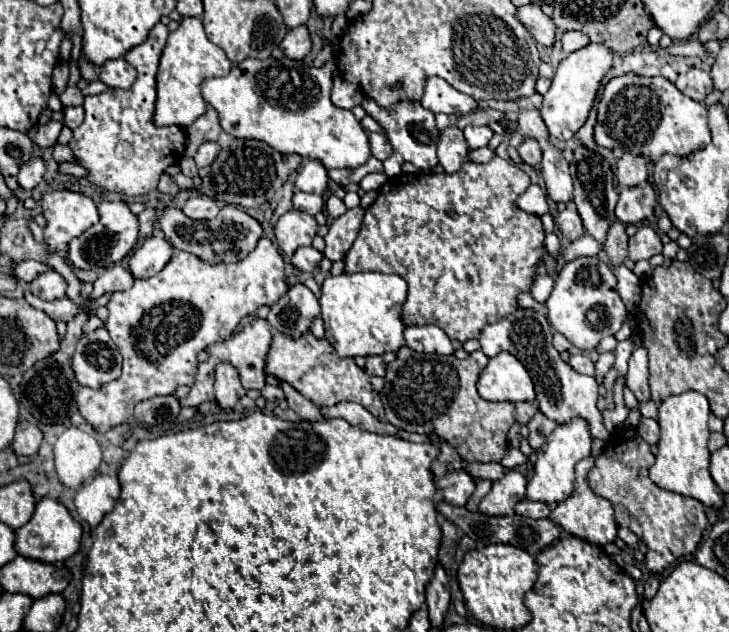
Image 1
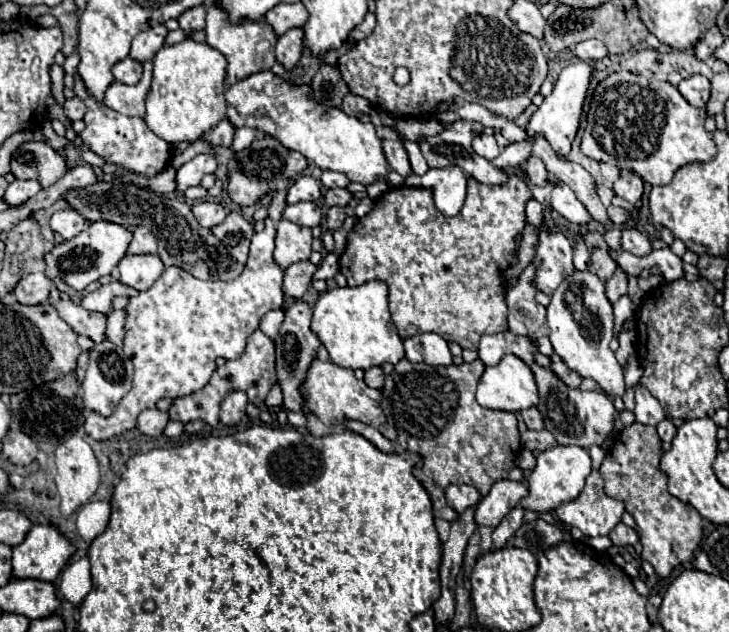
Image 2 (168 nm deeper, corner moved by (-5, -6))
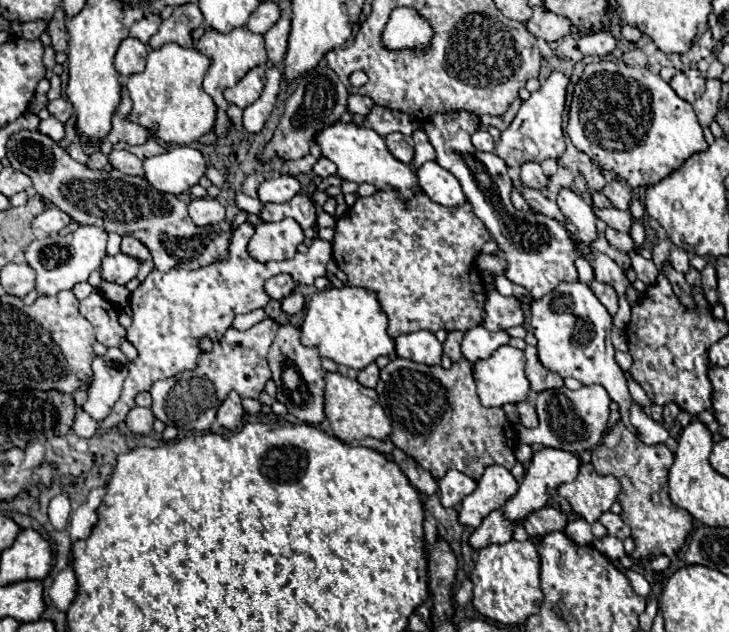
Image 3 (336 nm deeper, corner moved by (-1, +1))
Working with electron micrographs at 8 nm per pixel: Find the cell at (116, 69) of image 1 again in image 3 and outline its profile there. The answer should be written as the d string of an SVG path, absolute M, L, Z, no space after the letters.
M125 38L115 54L115 68L123 76L131 76L135 72L145 70L145 60L147 60L149 48L147 44L141 44L137 38Z

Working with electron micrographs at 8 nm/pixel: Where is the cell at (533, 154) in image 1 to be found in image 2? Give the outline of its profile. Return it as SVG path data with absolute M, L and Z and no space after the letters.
M529 157L527 159L525 173L527 173L527 179L531 183L535 183L535 185L545 185L547 183L547 169L541 163L541 159L537 159L537 157Z

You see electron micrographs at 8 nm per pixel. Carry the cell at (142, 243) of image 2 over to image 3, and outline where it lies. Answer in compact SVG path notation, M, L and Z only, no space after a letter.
M125 236L123 242L121 242L121 252L127 254L127 256L133 256L141 262L145 260L151 260L151 252L137 240L137 238L131 238L131 236Z

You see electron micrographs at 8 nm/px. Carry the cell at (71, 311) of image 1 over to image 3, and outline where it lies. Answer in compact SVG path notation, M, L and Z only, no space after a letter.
M91 292L85 300L81 300L79 312L93 324L95 336L101 344L107 348L119 348L121 340L125 338L125 328L119 324L117 308L109 300L105 300L99 292Z

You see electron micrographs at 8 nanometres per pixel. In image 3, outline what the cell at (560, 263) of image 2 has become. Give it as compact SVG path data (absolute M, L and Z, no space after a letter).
M449 112L435 114L425 122L425 132L437 152L437 162L449 170L461 184L467 202L471 204L475 216L487 226L491 238L497 242L497 256L507 262L505 276L523 286L535 300L549 294L561 282L577 280L575 250L565 226L535 210L515 210L511 204L511 178L507 174L507 164L497 154L487 154L471 144L471 134L479 128L479 118L471 112Z

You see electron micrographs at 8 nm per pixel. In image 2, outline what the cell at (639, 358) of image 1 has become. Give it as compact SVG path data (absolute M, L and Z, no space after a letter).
M637 385L637 389L635 389L635 403L637 403L635 417L639 423L655 427L659 421L665 419L665 413L663 413L659 401L641 385Z

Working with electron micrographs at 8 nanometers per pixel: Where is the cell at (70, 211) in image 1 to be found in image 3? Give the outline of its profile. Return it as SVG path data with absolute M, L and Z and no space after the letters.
M51 206L51 208L47 208L45 212L41 212L33 218L33 228L41 228L47 234L55 234L61 228L65 228L69 222L71 222L69 214L65 214L57 206Z

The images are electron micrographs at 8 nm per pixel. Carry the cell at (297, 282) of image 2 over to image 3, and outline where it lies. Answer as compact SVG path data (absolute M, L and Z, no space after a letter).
M279 274L265 282L265 292L269 294L271 300L281 300L287 294L291 294L293 290L295 290L295 282L289 274Z

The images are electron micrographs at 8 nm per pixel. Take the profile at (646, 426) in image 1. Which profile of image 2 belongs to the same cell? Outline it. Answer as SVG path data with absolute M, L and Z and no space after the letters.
M663 419L655 429L657 429L659 439L661 439L665 445L671 443L671 439L673 439L673 435L675 435L675 425L673 425L669 419Z

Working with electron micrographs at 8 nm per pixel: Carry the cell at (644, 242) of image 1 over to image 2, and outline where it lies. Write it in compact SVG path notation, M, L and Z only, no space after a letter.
M623 229L623 249L637 255L637 257L645 257L653 251L649 237L645 237L641 231L637 229Z

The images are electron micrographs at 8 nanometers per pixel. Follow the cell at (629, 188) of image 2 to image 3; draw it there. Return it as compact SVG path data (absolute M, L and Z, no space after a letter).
M613 180L613 182L609 182L601 192L611 200L611 204L613 204L617 210L629 210L631 190L629 190L627 184L623 184L623 182L619 182L619 180Z

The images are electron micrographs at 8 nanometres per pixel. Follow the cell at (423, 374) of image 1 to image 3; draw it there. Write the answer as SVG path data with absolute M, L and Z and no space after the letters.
M395 358L381 370L381 378L375 390L379 394L379 404L383 406L393 426L391 442L397 448L401 448L405 454L409 454L413 460L417 460L421 468L431 472L435 480L443 478L445 472L453 468L467 474L473 480L479 480L487 466L499 464L499 466L505 466L507 470L515 466L517 460L513 454L513 446L515 446L513 426L505 418L503 408L487 408L479 402L479 396L475 392L473 368L465 358L461 358L459 362L453 362L451 370Z

